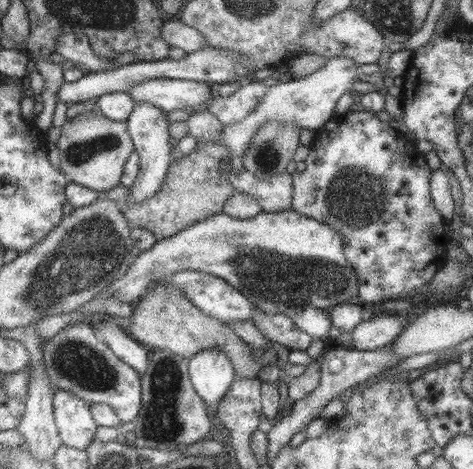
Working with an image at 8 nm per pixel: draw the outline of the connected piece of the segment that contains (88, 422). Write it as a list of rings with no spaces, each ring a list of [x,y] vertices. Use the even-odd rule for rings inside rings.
[[[53,387],[51,404],[61,444],[85,450],[98,427],[92,419],[90,406],[75,394],[58,387]]]

